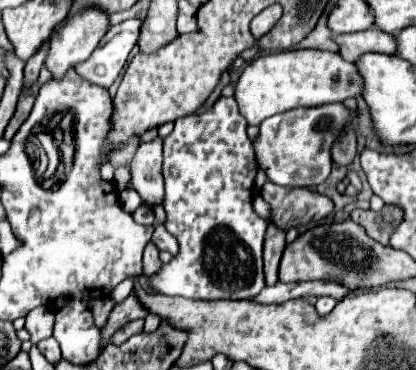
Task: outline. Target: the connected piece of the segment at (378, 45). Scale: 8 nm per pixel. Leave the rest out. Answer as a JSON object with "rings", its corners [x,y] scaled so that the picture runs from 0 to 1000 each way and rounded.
{"rings":[[[894,76],[880,86],[851,86],[851,92],[808,92],[803,108],[817,124],[817,151],[837,168],[856,168],[880,141],[947,146],[957,130],[947,92],[913,86],[913,76]]]}

